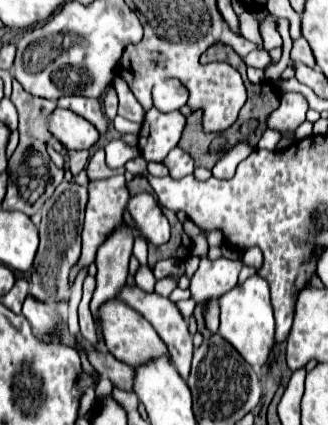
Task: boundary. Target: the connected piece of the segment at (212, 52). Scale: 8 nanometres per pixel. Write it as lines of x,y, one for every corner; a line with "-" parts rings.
211,45
203,55
201,55
201,63
211,63
211,61
229,61
233,67
239,69
239,73
243,77
247,77
245,73
245,61
241,57
237,57
237,53
233,49
229,49
227,45

